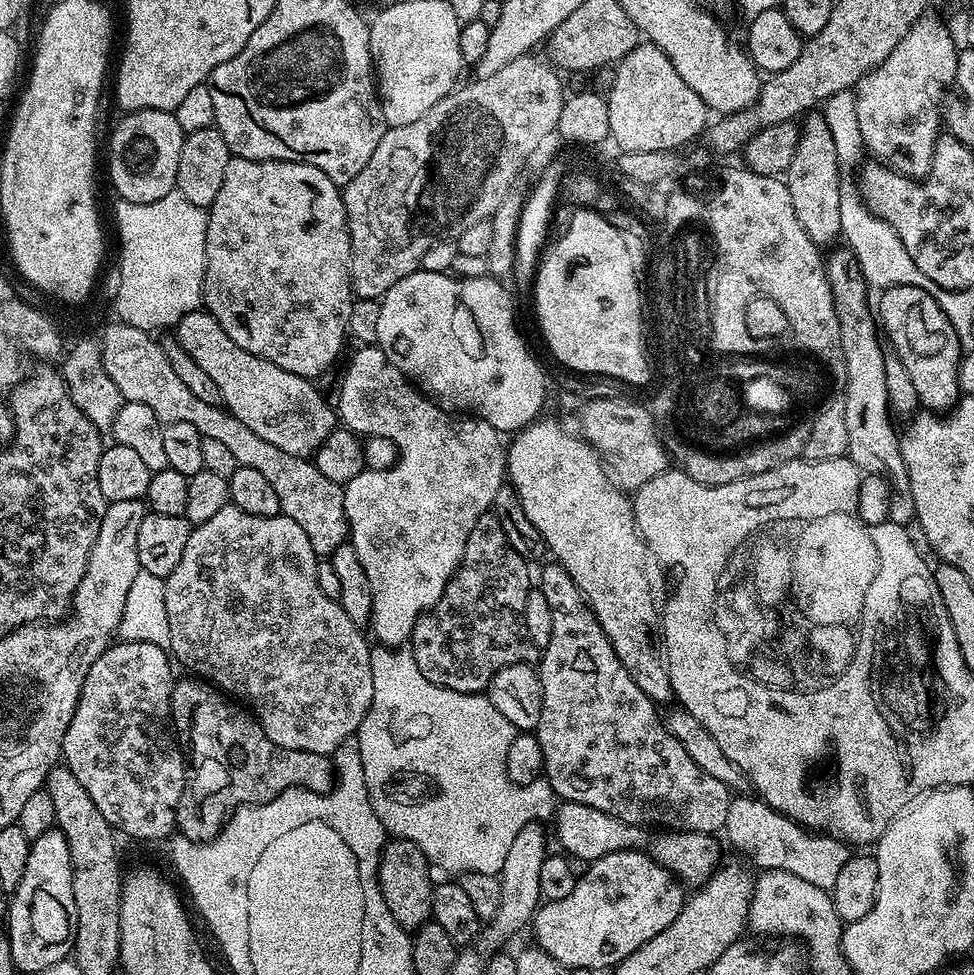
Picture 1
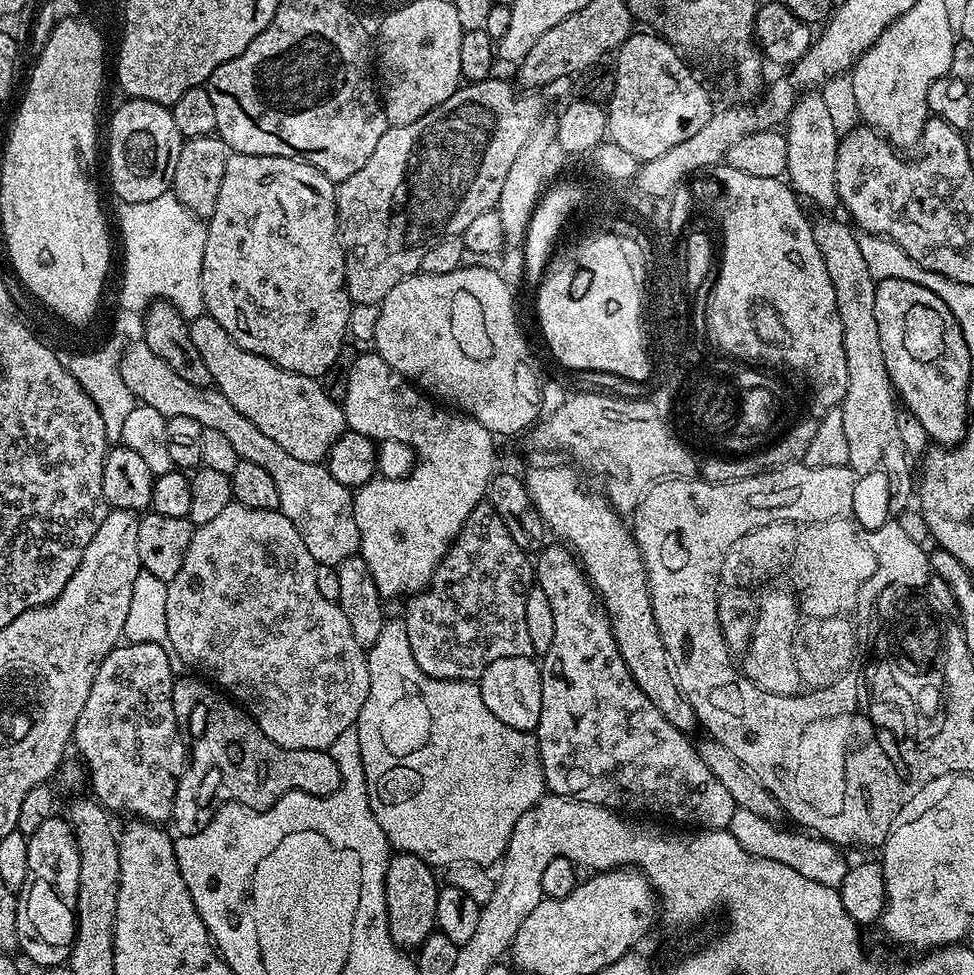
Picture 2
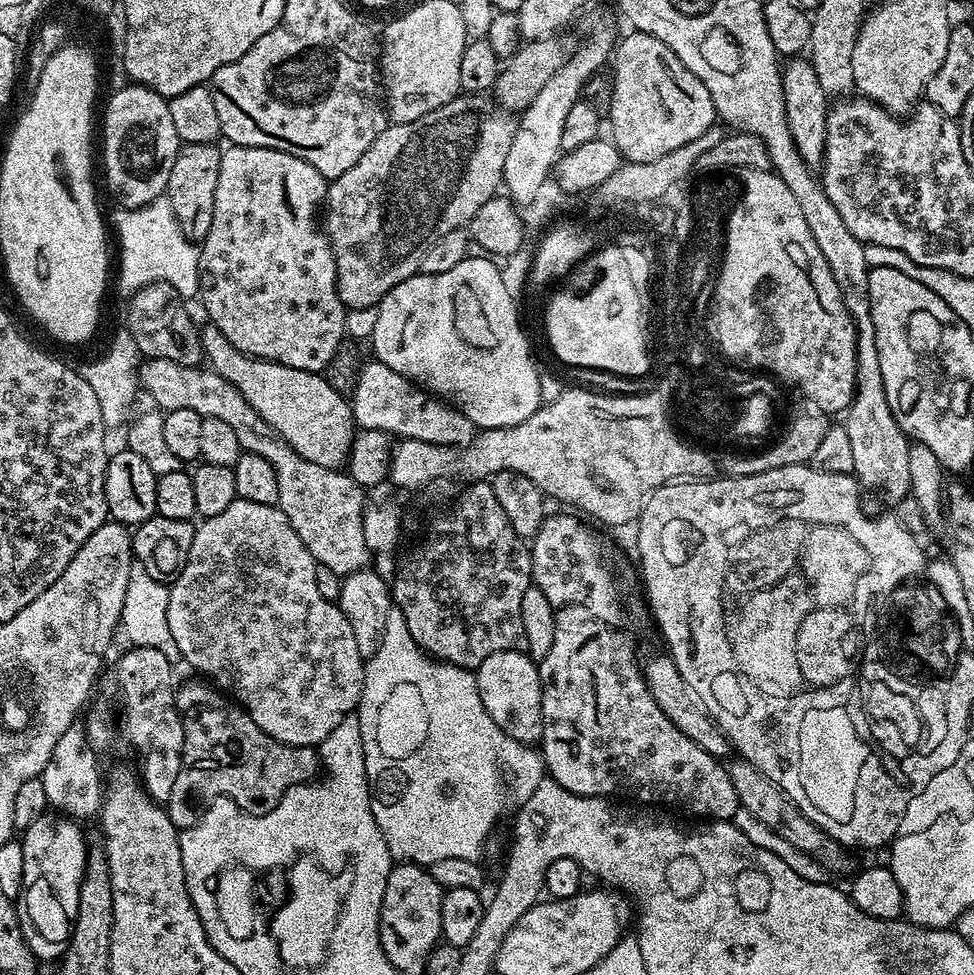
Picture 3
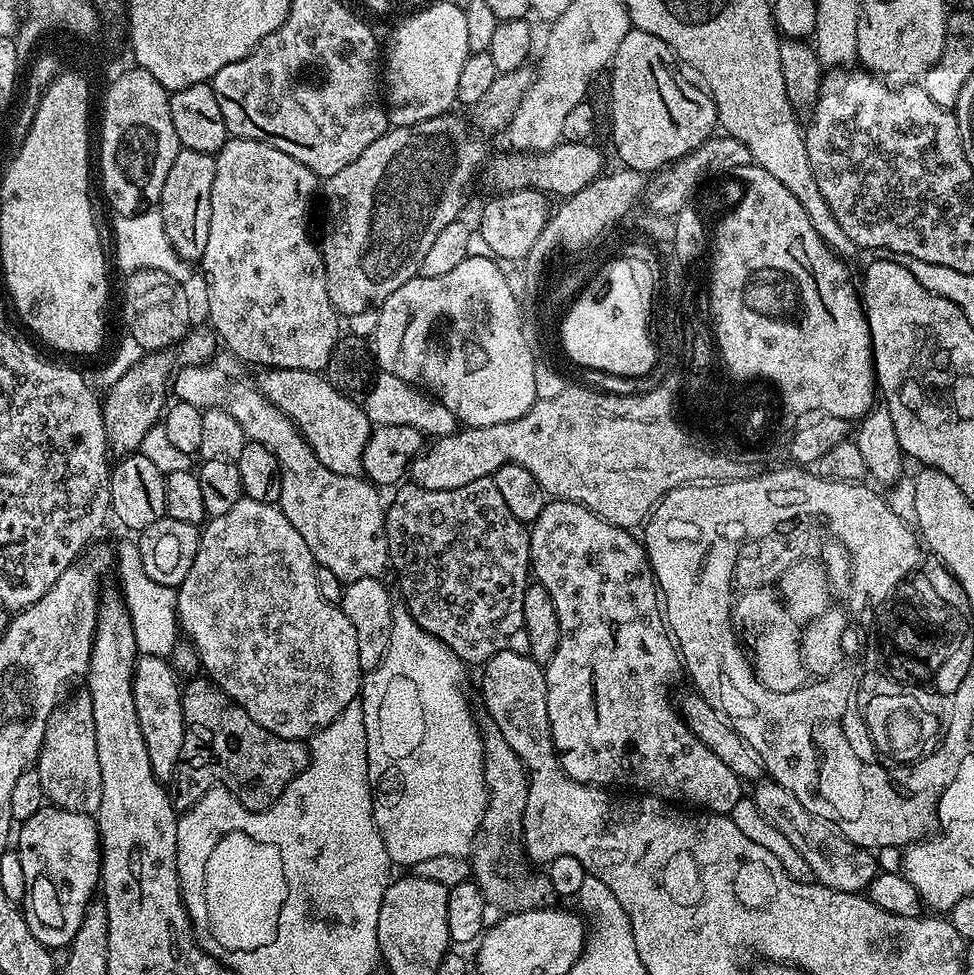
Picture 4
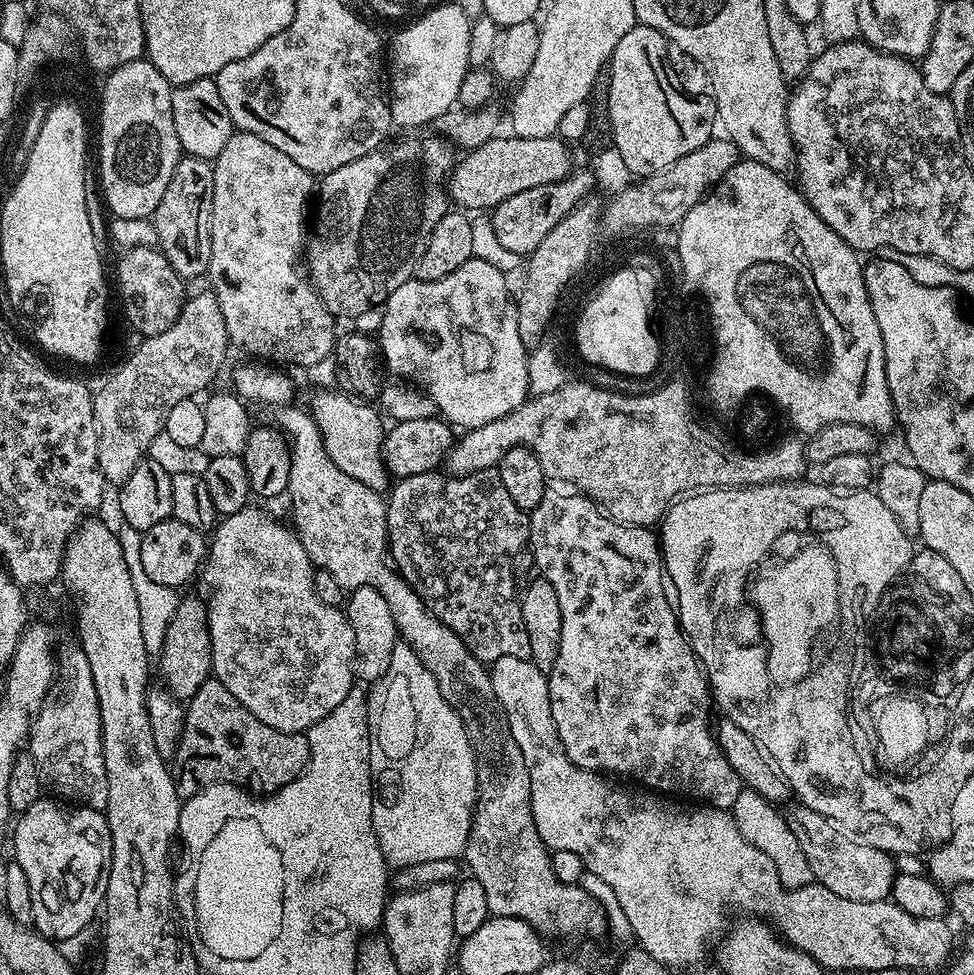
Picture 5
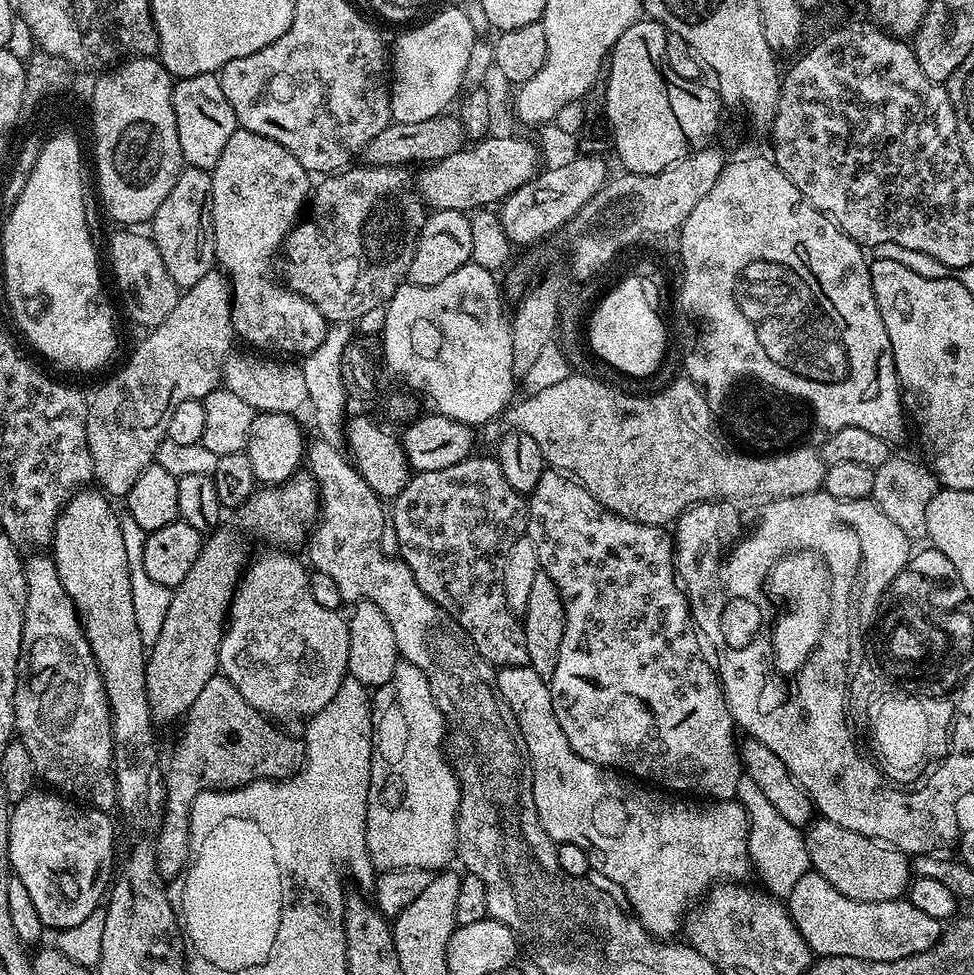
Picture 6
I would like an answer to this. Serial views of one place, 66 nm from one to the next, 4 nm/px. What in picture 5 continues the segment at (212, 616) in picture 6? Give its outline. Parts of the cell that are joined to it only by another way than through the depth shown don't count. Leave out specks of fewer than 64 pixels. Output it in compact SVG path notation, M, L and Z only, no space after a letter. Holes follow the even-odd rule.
M181 599L174 610L170 630L166 630L166 642L158 653L160 676L163 687L167 688L177 700L187 702L193 694L212 676L212 647L208 633L208 609L205 601Z

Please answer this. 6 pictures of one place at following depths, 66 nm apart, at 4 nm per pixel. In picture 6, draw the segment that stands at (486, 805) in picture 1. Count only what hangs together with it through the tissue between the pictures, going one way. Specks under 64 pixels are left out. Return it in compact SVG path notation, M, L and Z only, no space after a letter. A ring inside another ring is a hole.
M401 659L396 665L390 682L375 689L372 696L372 777L370 778L370 794L368 795L368 817L366 818L366 846L377 869L386 868L431 868L444 870L449 867L456 855L456 815L460 805L460 779L456 777L455 767L446 755L446 725L442 710L438 710L438 702L434 702L434 694L430 694L430 682L426 682L426 674L418 670L410 661Z

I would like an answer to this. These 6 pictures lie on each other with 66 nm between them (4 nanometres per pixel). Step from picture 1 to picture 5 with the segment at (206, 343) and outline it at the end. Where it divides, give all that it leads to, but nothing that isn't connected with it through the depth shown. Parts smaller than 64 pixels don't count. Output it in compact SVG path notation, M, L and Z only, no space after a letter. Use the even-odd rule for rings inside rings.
M320 390L316 394L310 411L326 446L326 452L330 454L330 460L350 478L357 479L375 492L385 493L390 486L390 473L383 458L382 443L386 426L379 409L339 390Z

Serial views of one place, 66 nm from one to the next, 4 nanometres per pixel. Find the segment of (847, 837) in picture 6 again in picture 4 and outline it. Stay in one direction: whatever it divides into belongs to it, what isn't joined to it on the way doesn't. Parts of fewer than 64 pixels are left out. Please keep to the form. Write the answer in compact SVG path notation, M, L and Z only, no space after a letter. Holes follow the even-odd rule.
M761 778L751 785L750 798L754 806L758 806L758 814L766 818L776 830L790 841L790 846L806 858L812 871L812 880L817 884L824 884L839 892L863 893L870 886L870 882L876 877L878 865L871 851L859 848L854 842L850 842L841 834L835 824L818 814L810 814L790 790L786 790L771 778Z

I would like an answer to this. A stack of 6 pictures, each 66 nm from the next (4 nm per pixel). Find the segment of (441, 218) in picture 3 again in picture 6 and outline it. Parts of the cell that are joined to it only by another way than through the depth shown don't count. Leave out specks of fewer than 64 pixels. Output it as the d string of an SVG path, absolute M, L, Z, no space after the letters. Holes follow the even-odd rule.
M349 166L335 174L325 175L317 188L315 185L307 209L308 220L301 219L293 227L282 249L289 260L288 287L314 302L329 322L358 322L366 310L387 305L401 284L405 283L426 215L426 205L420 199L414 187L414 176L408 173L411 171L407 167L356 167Z

